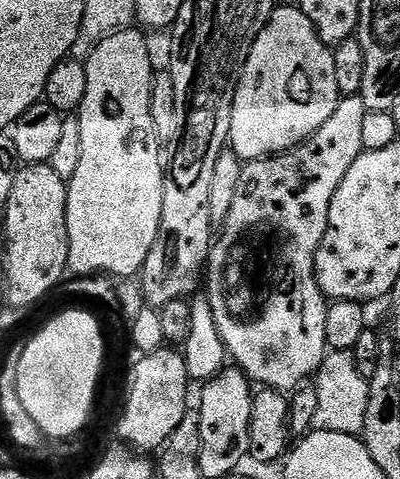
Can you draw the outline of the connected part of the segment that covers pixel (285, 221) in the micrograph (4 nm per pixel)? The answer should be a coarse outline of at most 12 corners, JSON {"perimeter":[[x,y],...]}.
{"perimeter":[[362,94],[252,159],[207,258],[234,366],[294,393],[329,352],[315,276]]}

